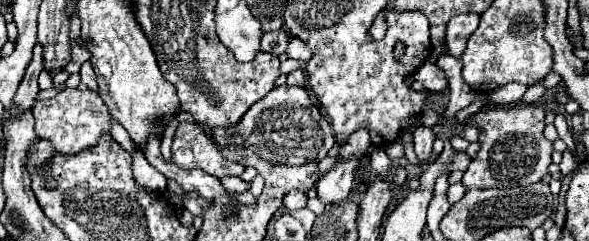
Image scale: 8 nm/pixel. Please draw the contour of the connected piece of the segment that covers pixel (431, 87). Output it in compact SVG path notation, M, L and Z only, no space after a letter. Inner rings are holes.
M425 61L415 73L413 73L413 77L415 77L415 81L419 81L427 91L431 91L431 93L441 93L441 91L445 91L447 87L449 87L449 81L447 81L447 77L445 77L445 73L437 67L437 65L433 65L433 63L429 63L429 61Z

